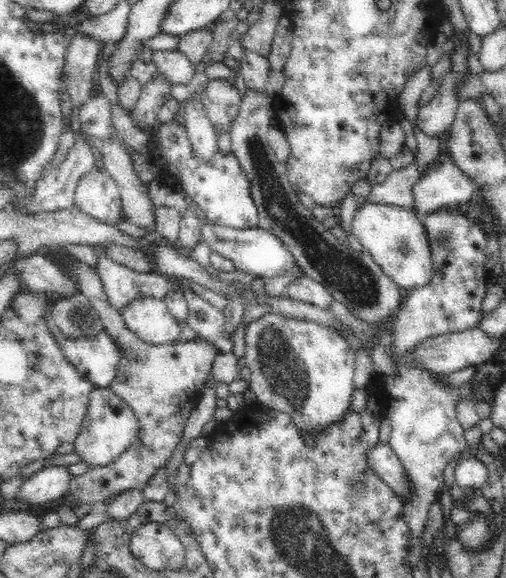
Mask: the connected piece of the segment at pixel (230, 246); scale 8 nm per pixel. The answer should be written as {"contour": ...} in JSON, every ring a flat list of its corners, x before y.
{"contour":[[203,220,200,225,200,235,201,239,209,245,210,251,226,256,234,262,236,270,249,273,254,278,276,278,287,271,292,271,297,263,292,252,286,248,281,239,262,227,236,229]]}

